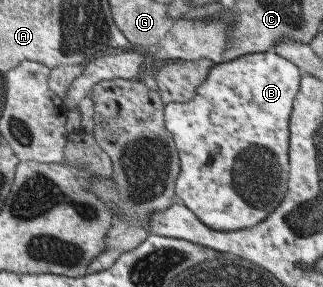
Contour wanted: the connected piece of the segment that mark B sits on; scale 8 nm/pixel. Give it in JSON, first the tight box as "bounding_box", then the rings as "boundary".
{"bounding_box":[166,53,300,230],"boundary":[[[249,53],[237,57],[226,63],[214,64],[208,72],[203,84],[198,86],[192,99],[181,103],[168,103],[166,105],[166,128],[175,138],[178,150],[181,154],[181,173],[177,180],[177,197],[182,201],[185,207],[189,207],[202,224],[210,227],[212,230],[240,230],[259,224],[273,212],[286,195],[286,184],[289,180],[289,134],[288,119],[292,113],[292,101],[298,93],[298,81],[300,81],[300,70],[290,63],[288,59],[281,58],[281,55],[264,53]]]}

